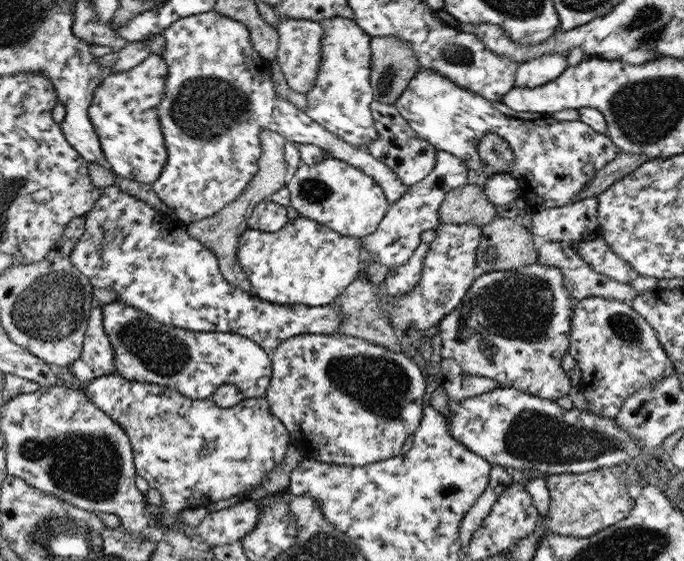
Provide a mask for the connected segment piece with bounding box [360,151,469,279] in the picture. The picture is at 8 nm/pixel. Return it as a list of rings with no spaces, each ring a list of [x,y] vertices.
[[[445,151],[436,152],[435,166],[432,172],[422,181],[409,186],[404,195],[395,204],[389,206],[387,214],[380,221],[374,233],[360,238],[360,266],[364,272],[362,278],[366,279],[368,260],[370,260],[370,264],[378,262],[378,264],[386,266],[388,271],[406,264],[406,260],[410,260],[415,248],[418,248],[418,244],[422,242],[422,232],[434,230],[438,224],[442,223],[439,219],[439,209],[444,201],[444,196],[452,188],[468,185],[468,172],[469,169],[466,164],[462,163],[462,160]]]

